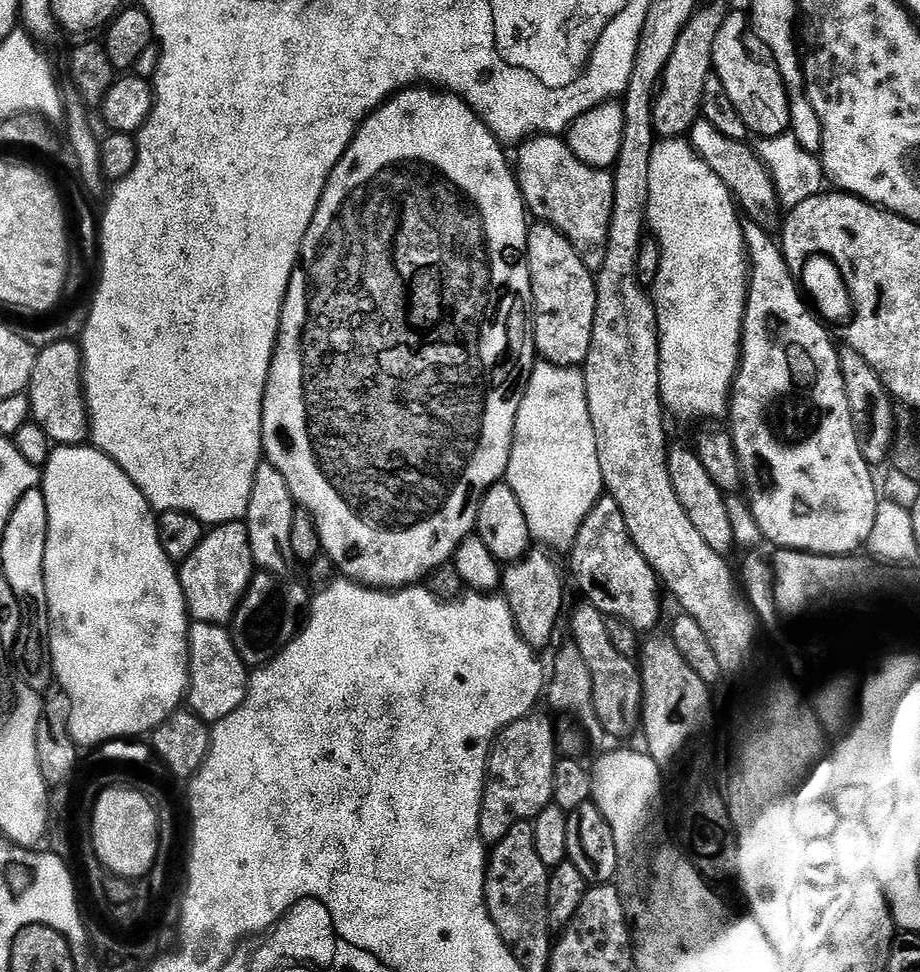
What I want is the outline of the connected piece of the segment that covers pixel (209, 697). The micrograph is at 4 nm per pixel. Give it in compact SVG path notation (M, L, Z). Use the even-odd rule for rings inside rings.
M193 623L188 630L188 660L196 665L188 674L187 707L205 722L234 714L248 693L250 668L238 654L231 631L222 624Z

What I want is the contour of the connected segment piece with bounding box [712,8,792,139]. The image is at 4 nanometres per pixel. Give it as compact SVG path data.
M736 8L731 9L726 16L725 22L722 22L721 29L718 30L718 35L714 38L714 58L712 59L713 75L719 78L722 82L724 93L730 98L731 104L735 106L736 113L740 116L740 121L743 122L745 129L759 139L778 137L787 133L792 125L792 108L788 98L788 90L785 86L779 70L773 63L760 62L754 58L747 46L744 44L744 38L750 28L750 20L747 13L744 13Z

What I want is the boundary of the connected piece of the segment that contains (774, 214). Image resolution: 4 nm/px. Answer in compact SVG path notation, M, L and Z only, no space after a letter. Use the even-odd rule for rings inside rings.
M703 118L697 120L692 128L690 142L706 162L706 166L710 166L710 170L714 170L714 174L718 174L718 178L722 178L722 182L732 191L733 197L738 198L743 215L751 223L769 230L775 229L775 224L777 227L781 223L782 205L772 173L750 144L748 146L745 141L729 138ZM744 180L752 180L752 192L748 192L748 184Z

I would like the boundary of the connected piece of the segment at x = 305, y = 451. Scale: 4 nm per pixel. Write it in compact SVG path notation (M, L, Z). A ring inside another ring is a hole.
M413 86L397 92L386 104L380 105L367 120L361 124L356 137L350 142L346 154L334 166L330 178L326 182L326 190L320 199L318 210L314 214L314 222L310 222L310 230L306 230L304 244L300 248L300 262L288 293L282 306L280 315L280 334L276 337L276 352L272 355L270 374L266 382L264 395L264 409L262 410L262 434L264 435L264 456L267 463L273 464L286 478L292 491L292 498L301 509L306 510L316 523L320 535L320 547L336 564L337 569L347 579L355 580L361 586L373 590L399 590L409 586L416 586L425 578L432 575L437 568L449 563L455 557L458 546L466 537L473 535L478 518L478 510L482 498L495 486L505 479L510 454L512 453L512 439L518 406L524 397L523 387L518 386L525 379L524 347L530 344L530 304L532 299L532 283L528 269L528 230L530 216L524 207L524 195L520 193L520 181L514 171L510 160L504 157L505 149L499 140L493 136L492 131L476 115L476 111L459 96L445 94L440 90L433 90L428 86Z

